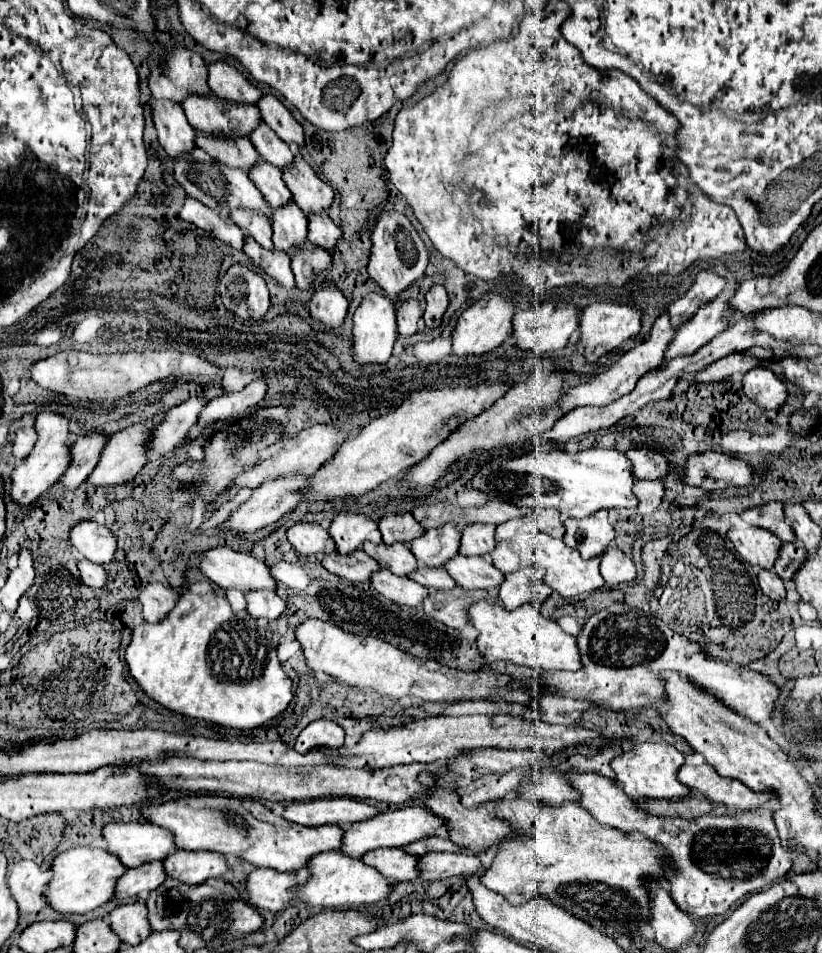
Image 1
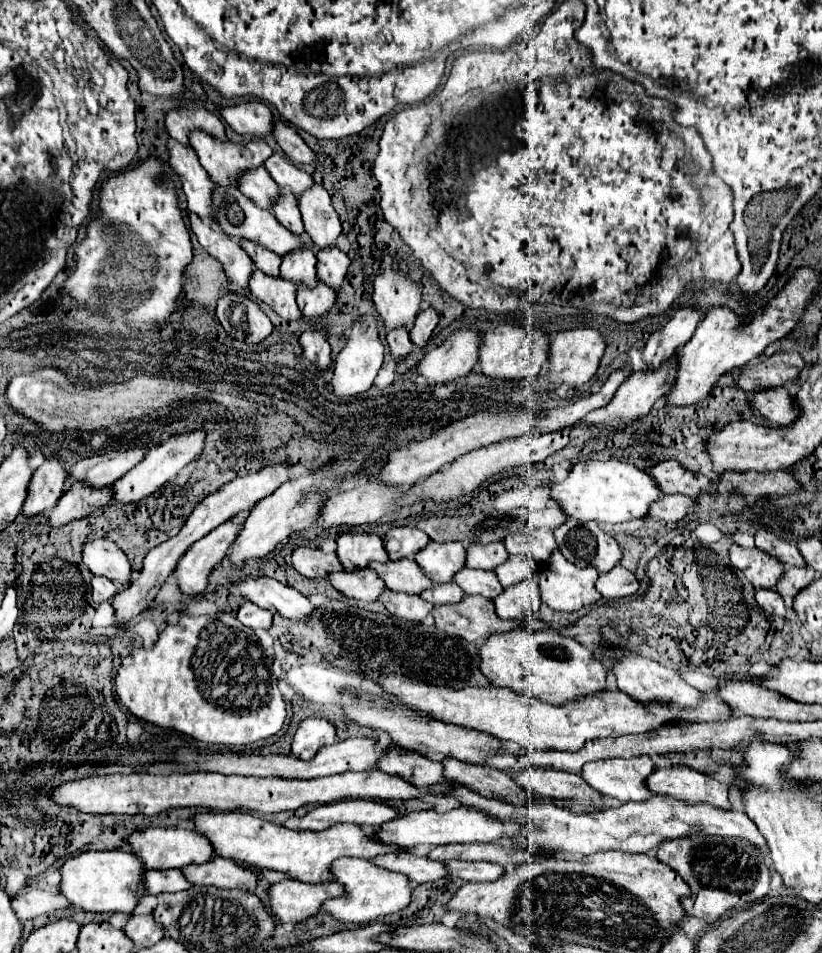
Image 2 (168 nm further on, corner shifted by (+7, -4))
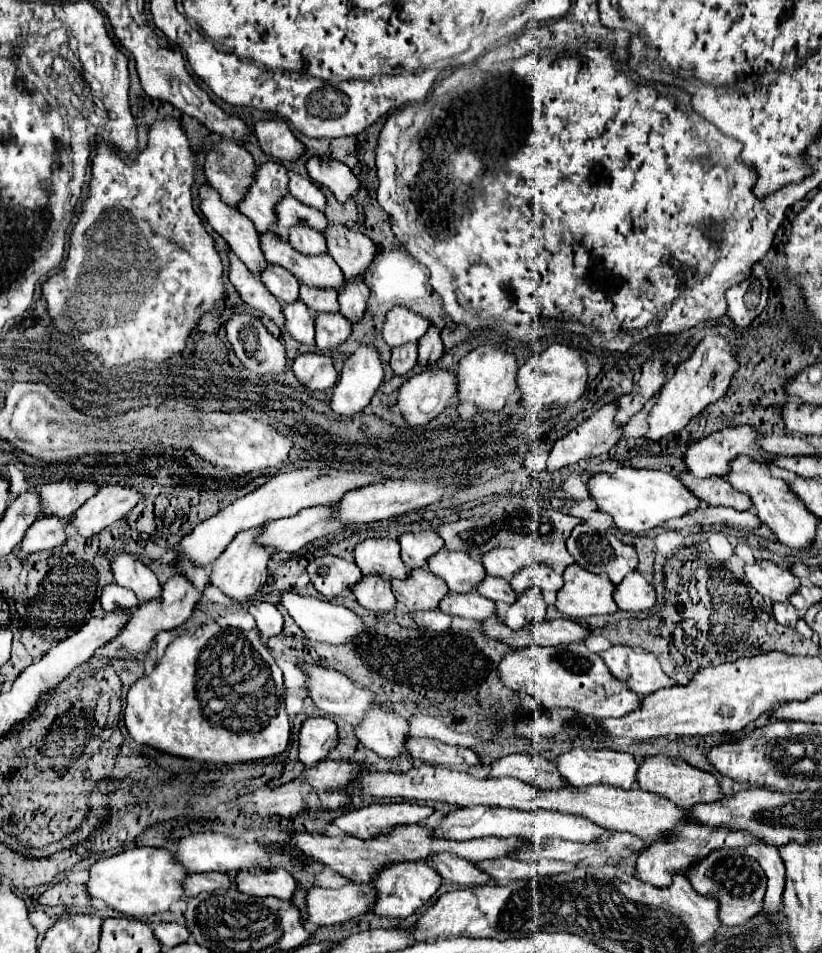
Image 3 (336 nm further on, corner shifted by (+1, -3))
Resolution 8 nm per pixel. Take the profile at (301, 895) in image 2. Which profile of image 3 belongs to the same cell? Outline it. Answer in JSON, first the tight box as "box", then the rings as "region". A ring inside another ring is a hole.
{"box":[307,882,377,926],"region":[[[349,882],[341,888],[315,886],[307,896],[307,920],[319,926],[343,924],[355,916],[369,914],[377,900],[377,890],[371,884]]]}

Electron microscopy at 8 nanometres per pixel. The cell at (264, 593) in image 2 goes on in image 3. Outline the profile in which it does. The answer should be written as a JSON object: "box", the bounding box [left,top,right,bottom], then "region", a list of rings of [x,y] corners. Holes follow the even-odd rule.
{"box":[281,592,367,644],"region":[[[283,592],[283,600],[281,604],[287,608],[287,612],[293,616],[293,620],[297,622],[297,626],[305,632],[305,636],[309,640],[317,640],[317,642],[327,642],[327,644],[347,644],[353,642],[355,638],[359,638],[361,634],[367,632],[363,618],[359,618],[355,612],[331,604],[331,602],[323,602],[317,600],[313,596],[301,596],[301,594],[291,594],[291,592]]]}

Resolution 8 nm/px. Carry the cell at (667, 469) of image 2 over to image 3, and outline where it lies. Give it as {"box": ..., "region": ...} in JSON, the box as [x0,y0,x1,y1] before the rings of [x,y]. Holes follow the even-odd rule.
{"box":[681,472,753,510],"region":[[[689,472],[681,478],[681,482],[695,494],[705,500],[705,504],[711,506],[731,506],[735,510],[753,510],[753,502],[747,494],[735,490],[729,482],[725,482],[723,476],[711,476],[711,478],[695,478],[689,476]]]}

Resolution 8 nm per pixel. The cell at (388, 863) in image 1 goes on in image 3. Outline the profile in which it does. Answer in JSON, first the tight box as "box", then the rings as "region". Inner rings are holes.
{"box":[427,854,491,886],"region":[[[441,854],[441,856],[433,856],[433,860],[427,862],[429,866],[437,868],[437,872],[451,882],[463,884],[463,886],[481,886],[481,884],[489,884],[491,876],[477,868],[477,864],[463,860],[455,854]]]}

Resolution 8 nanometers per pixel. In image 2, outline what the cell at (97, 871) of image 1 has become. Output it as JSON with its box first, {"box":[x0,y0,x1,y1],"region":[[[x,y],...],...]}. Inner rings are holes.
{"box":[59,849,143,913],"region":[[[121,849],[85,851],[67,859],[59,871],[61,871],[59,893],[75,909],[81,909],[81,911],[133,913],[137,899],[143,895],[143,889],[139,887],[143,865],[139,865],[139,859],[133,857],[133,853],[129,851],[121,851]]]}

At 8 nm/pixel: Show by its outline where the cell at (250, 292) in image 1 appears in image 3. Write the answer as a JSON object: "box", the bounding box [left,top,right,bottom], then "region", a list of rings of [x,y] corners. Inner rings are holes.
{"box":[227,314,287,378],"region":[[[233,314],[227,322],[227,340],[235,356],[257,376],[273,378],[287,370],[285,346],[267,332],[259,318]]]}

